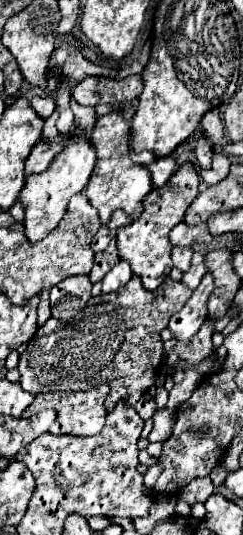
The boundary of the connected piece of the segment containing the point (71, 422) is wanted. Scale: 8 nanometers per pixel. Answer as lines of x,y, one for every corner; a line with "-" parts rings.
108,384
86,392
48,392
36,394
34,414
44,408
54,408
58,412
52,424
52,434
74,434
74,436
94,436
104,426
104,400
108,396

